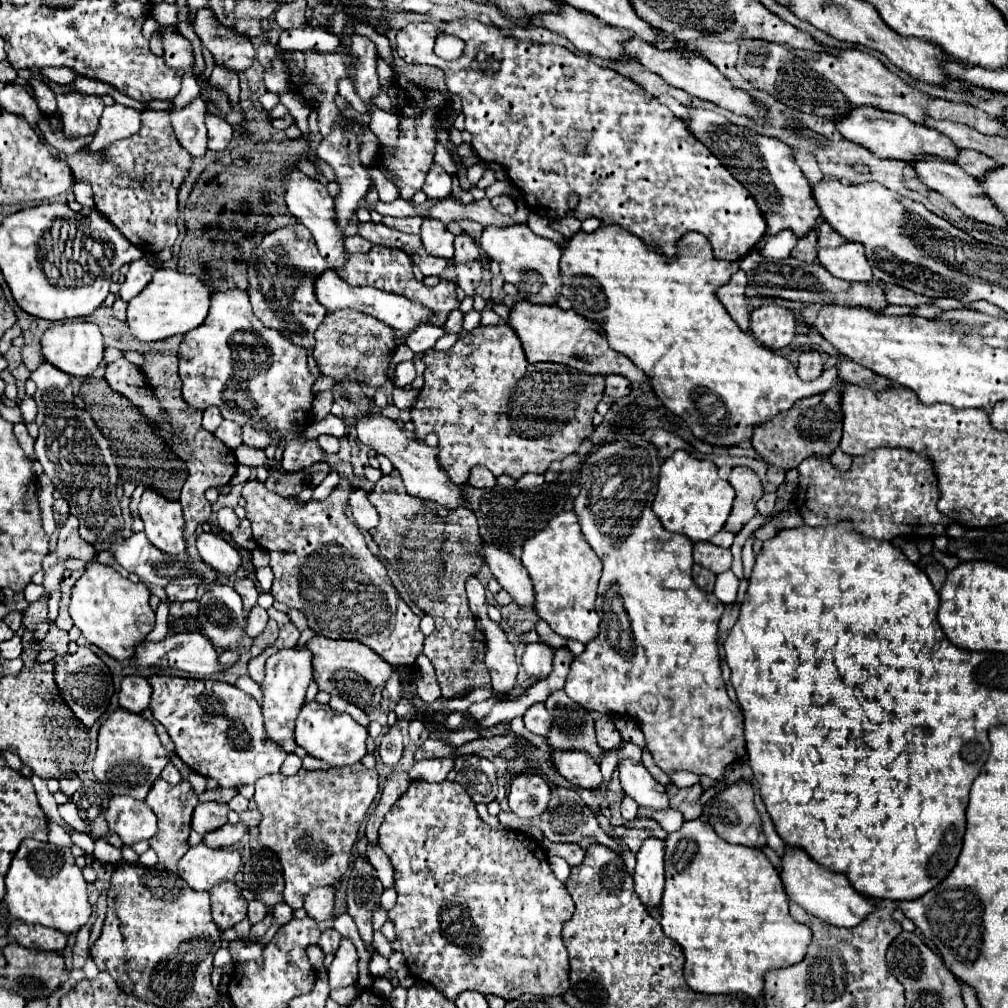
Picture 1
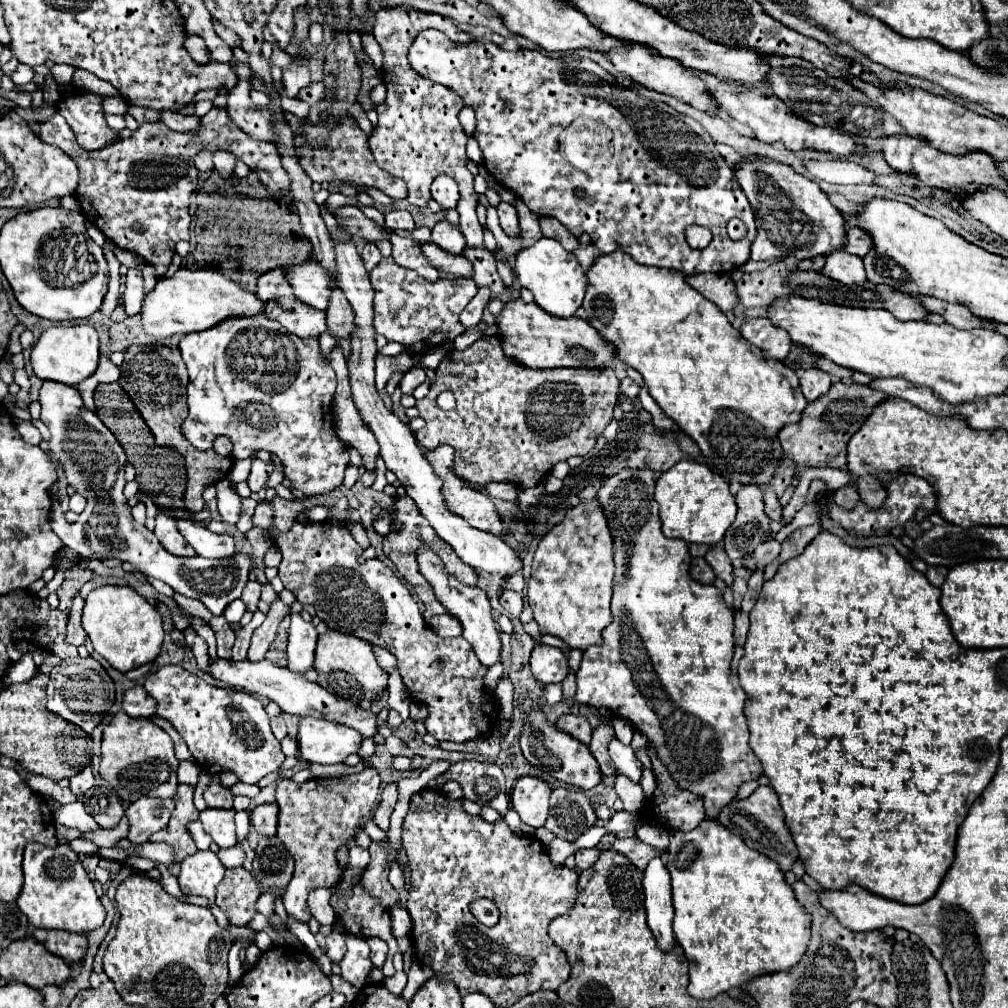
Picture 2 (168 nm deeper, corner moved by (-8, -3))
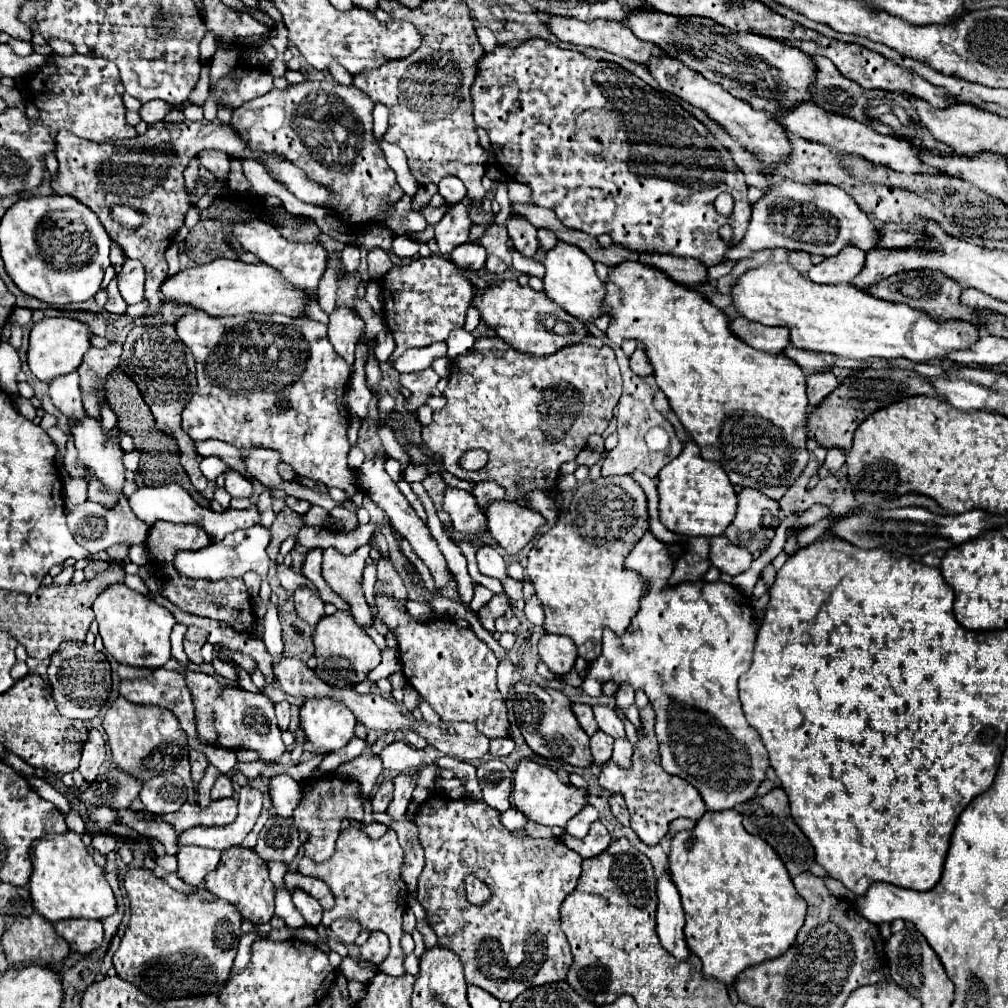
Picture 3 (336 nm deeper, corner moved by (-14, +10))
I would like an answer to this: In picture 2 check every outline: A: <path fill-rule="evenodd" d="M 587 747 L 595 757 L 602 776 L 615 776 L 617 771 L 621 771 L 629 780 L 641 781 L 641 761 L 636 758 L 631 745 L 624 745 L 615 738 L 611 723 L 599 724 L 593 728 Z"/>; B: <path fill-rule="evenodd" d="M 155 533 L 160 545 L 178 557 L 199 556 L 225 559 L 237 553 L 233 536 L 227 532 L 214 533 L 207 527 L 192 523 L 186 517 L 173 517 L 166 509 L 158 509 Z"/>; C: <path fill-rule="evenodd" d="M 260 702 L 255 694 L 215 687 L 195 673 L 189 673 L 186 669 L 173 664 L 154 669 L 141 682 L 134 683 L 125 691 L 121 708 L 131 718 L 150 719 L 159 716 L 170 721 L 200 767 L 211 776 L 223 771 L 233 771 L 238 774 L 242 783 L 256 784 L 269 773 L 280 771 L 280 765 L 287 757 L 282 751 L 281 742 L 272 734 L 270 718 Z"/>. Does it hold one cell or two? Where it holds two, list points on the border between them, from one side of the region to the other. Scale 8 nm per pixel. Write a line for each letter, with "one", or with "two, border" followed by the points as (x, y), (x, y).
A: two, border (614, 738), (608, 742), (607, 753), (617, 770)
B: two, border (175, 518), (177, 530), (197, 555)
C: two, border (141, 681), (143, 688), (156, 701), (156, 712), (158, 715)

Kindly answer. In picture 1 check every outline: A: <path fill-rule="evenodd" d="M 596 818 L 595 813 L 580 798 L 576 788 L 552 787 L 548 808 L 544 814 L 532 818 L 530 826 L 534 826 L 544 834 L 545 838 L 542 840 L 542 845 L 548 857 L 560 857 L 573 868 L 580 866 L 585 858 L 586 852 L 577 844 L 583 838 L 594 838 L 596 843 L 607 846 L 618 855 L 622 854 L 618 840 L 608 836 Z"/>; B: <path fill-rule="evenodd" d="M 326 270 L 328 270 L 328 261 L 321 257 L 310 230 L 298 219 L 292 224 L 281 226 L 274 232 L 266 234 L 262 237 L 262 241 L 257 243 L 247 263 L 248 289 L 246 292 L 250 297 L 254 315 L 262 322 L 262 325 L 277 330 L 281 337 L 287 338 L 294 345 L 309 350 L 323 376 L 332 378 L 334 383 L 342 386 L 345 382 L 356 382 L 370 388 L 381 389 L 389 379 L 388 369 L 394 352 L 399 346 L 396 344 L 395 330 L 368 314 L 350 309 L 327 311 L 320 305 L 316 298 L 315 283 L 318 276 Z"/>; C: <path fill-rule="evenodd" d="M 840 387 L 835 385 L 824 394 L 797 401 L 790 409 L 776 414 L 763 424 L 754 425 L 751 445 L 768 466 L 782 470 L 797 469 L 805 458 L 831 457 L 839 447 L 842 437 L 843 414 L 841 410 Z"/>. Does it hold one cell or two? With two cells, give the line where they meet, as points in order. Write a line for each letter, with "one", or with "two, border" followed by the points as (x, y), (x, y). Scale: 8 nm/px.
A: two, border (545, 837), (555, 842), (576, 843)
B: two, border (327, 311), (315, 329), (314, 345), (310, 351)
C: one

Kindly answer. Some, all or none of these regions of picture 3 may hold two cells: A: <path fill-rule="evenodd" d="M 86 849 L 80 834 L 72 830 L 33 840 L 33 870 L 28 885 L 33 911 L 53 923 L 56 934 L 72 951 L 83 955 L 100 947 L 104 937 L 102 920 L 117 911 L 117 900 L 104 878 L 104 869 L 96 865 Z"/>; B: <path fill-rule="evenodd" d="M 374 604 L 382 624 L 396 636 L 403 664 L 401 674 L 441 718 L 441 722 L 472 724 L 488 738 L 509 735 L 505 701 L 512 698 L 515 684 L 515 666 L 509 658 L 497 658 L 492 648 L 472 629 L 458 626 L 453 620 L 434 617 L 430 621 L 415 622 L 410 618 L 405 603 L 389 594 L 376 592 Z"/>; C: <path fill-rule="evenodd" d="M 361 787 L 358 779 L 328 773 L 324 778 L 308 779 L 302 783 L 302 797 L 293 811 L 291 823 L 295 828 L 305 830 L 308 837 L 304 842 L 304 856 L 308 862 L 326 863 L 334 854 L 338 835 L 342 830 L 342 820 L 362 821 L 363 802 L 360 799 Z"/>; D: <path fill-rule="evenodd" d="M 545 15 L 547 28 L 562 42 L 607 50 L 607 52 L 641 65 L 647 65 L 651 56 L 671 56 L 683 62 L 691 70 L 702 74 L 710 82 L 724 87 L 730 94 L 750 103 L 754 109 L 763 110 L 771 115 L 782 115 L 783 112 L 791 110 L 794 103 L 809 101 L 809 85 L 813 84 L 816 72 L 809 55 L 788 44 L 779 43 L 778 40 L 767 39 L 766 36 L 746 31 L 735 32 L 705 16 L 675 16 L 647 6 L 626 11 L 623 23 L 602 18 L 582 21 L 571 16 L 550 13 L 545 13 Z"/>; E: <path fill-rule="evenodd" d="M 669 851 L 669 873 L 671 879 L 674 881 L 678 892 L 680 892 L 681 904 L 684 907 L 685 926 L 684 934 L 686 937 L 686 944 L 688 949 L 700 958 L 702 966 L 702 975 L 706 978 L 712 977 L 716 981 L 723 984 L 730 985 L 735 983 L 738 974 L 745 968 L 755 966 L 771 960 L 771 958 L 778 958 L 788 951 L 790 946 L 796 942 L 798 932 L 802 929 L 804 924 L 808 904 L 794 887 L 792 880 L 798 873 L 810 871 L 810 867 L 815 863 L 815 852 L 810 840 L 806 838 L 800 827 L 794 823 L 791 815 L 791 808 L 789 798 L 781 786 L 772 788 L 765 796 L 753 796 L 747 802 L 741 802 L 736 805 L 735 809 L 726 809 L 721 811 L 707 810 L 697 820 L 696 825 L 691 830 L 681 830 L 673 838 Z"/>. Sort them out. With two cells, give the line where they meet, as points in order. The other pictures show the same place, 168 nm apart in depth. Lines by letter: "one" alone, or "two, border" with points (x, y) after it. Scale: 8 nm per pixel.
A: two, border (101, 921), (93, 918), (72, 917), (59, 919), (53, 923)
B: two, border (499, 658), (495, 669), (495, 684), (505, 700)
C: one
D: two, border (622, 23), (640, 39), (653, 43), (663, 54)
E: two, border (735, 808), (742, 818), (743, 827), (750, 833), (761, 837), (775, 851), (792, 879)

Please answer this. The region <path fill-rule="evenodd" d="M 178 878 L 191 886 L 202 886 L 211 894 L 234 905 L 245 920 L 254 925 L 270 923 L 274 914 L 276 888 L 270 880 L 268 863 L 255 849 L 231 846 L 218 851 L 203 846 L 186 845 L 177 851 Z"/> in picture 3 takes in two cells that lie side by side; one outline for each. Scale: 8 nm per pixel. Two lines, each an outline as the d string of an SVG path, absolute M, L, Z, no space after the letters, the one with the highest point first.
M186 845L177 851L178 878L191 886L202 888L205 878L216 870L221 851L203 846Z
M239 845L221 851L220 862L216 870L206 876L203 887L217 898L230 902L237 908L243 919L250 920L254 925L270 923L275 916L276 888L270 880L268 863L258 856L255 849Z

